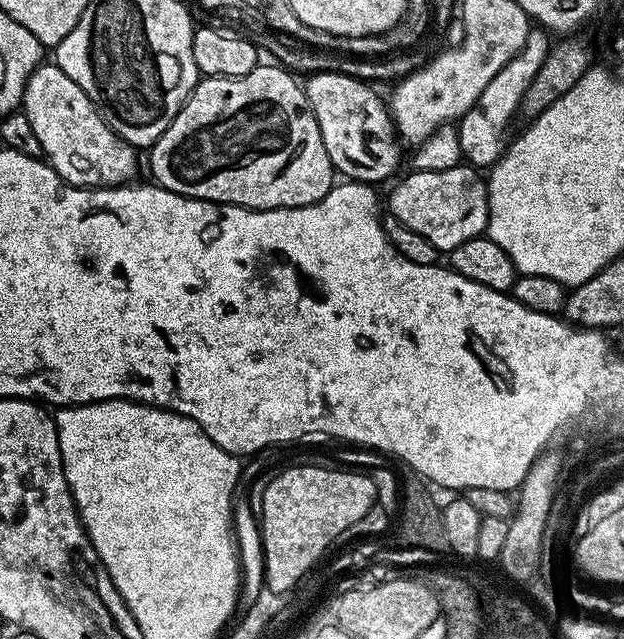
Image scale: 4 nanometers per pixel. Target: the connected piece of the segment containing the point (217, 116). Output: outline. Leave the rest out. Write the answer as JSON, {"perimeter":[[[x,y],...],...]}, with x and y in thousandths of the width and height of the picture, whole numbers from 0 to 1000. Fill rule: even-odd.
{"perimeter":[[[436,97],[418,99],[407,110],[401,110],[401,116],[394,116],[388,122],[325,121],[316,130],[313,141],[303,147],[301,158],[295,161],[292,172],[285,172],[279,191],[272,191],[272,197],[266,197],[266,203],[244,227],[240,243],[244,243],[242,280],[256,293],[313,313],[335,313],[345,319],[380,319],[405,329],[489,326],[492,319],[508,319],[535,293],[535,280],[532,282],[535,264],[529,254],[529,241],[522,241],[522,228],[516,222],[516,203],[503,185],[503,172],[497,172],[497,160],[490,153],[482,127],[460,106],[447,105]]]}

